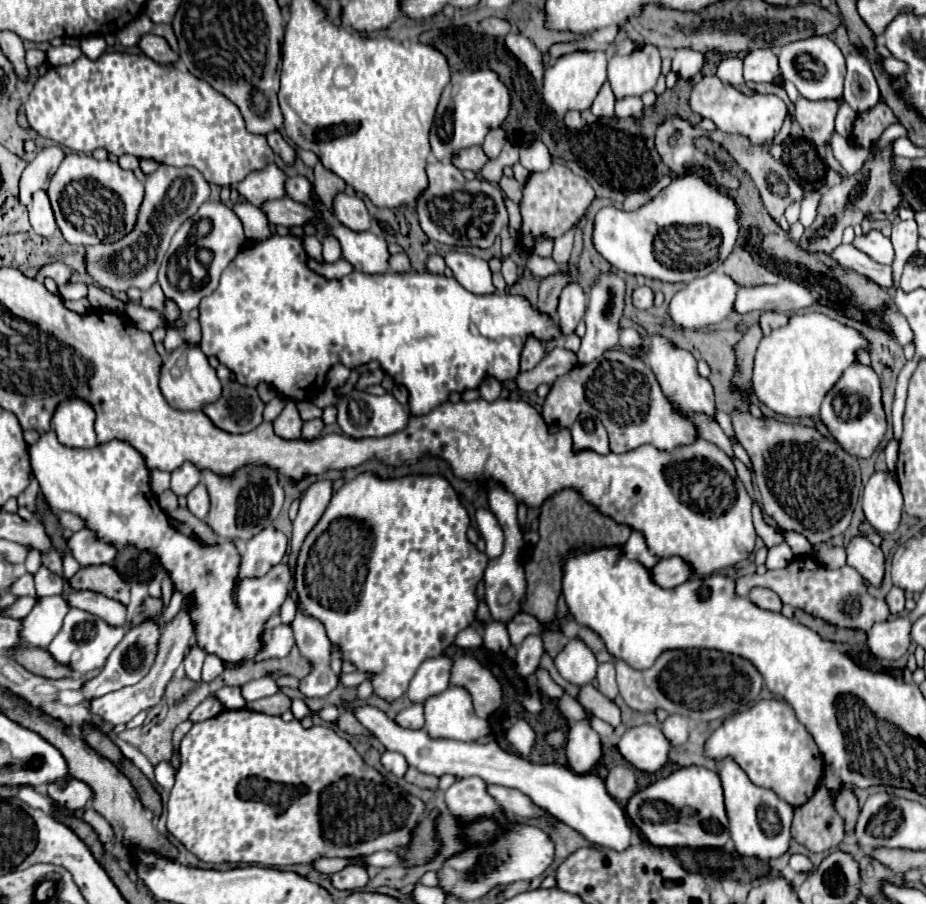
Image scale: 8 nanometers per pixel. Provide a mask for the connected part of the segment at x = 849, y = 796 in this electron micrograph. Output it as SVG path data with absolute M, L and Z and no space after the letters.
M842 788L840 794L836 796L834 806L836 806L838 814L846 820L846 828L854 830L854 824L856 824L858 812L860 812L860 806L858 806L858 800L856 800L854 792L850 788Z

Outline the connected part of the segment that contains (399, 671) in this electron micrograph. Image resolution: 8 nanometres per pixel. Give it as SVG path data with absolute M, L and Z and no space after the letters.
M362 472L354 480L346 482L338 492L334 492L326 512L322 514L318 524L308 532L308 538L304 538L304 544L300 548L296 568L294 568L296 570L294 572L294 592L298 596L298 606L300 606L300 610L304 610L304 614L308 614L324 624L330 642L342 650L344 660L352 660L358 666L358 670L362 670L362 672L374 672L372 684L374 684L374 692L378 696L382 696L386 700L400 698L408 690L408 684L414 678L420 664L428 658L440 656L454 642L456 634L474 622L474 612L478 606L476 584L484 576L484 570L488 566L488 556L478 552L476 546L470 544L470 540L466 538L468 526L470 526L468 512L446 478L434 476L434 474L432 476L412 474L412 476L402 476L402 478L378 478L374 472Z

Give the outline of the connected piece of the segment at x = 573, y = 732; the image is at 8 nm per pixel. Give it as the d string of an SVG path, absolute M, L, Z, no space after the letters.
M578 720L570 724L566 754L568 754L570 768L576 770L578 774L590 772L592 766L600 760L600 754L602 754L600 736L592 730L590 722Z

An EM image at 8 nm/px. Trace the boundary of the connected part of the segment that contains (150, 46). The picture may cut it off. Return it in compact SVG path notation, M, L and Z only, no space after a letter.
M146 34L140 38L138 42L138 48L148 56L152 58L154 62L158 64L176 64L178 62L178 54L170 50L168 42L160 36L154 36L154 34Z

